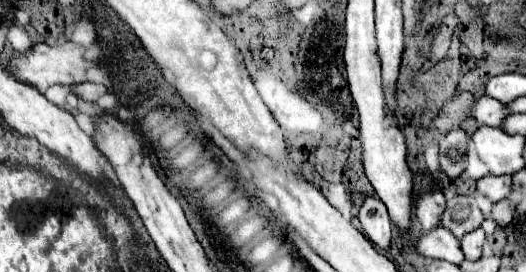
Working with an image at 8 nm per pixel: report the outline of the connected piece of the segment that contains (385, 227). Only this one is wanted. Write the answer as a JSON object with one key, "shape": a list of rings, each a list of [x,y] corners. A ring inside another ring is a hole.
{"shape":[[[367,197],[357,217],[363,225],[363,233],[379,249],[387,251],[391,247],[391,219],[389,219],[387,207],[377,197]]]}

